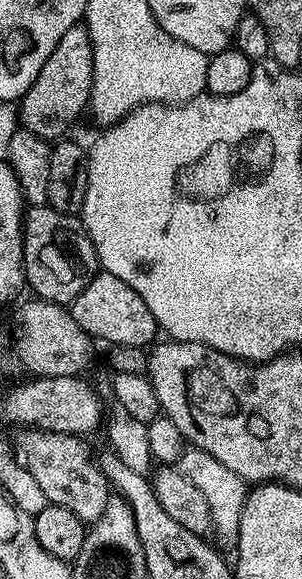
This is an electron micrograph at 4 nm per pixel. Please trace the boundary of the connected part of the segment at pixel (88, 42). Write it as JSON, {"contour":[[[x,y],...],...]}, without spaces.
{"contour":[[[79,24],[68,28],[60,36],[60,44],[52,48],[52,56],[44,60],[44,68],[32,80],[28,92],[20,100],[16,114],[22,117],[21,129],[32,132],[47,140],[58,140],[81,114],[87,113],[92,92],[92,40],[85,25]]]}

